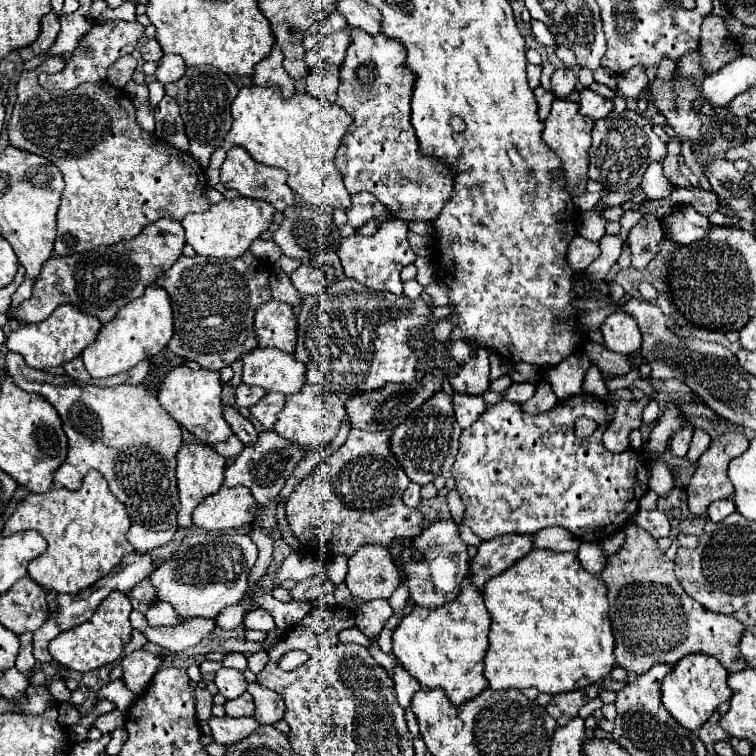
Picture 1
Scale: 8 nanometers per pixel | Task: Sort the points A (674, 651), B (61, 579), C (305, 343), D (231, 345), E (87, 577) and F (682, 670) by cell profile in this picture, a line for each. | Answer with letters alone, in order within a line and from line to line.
A
B E
C
D
F

